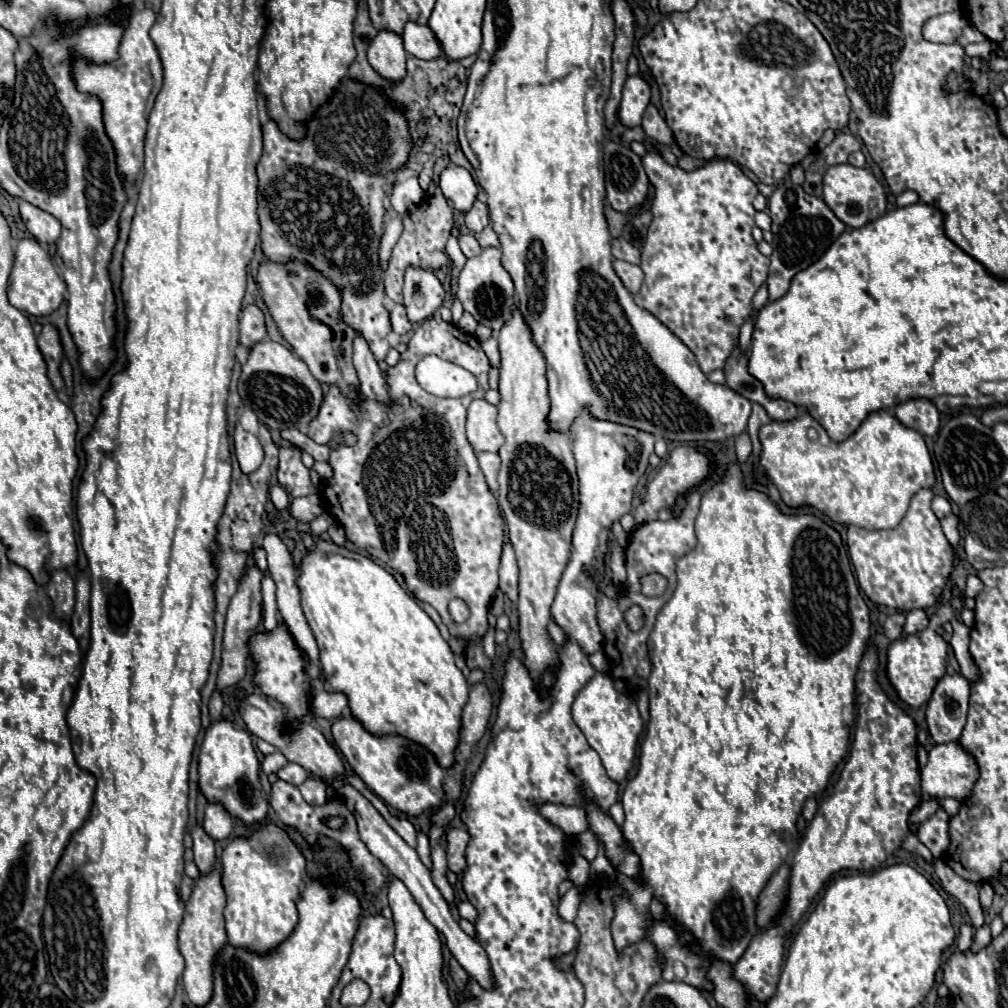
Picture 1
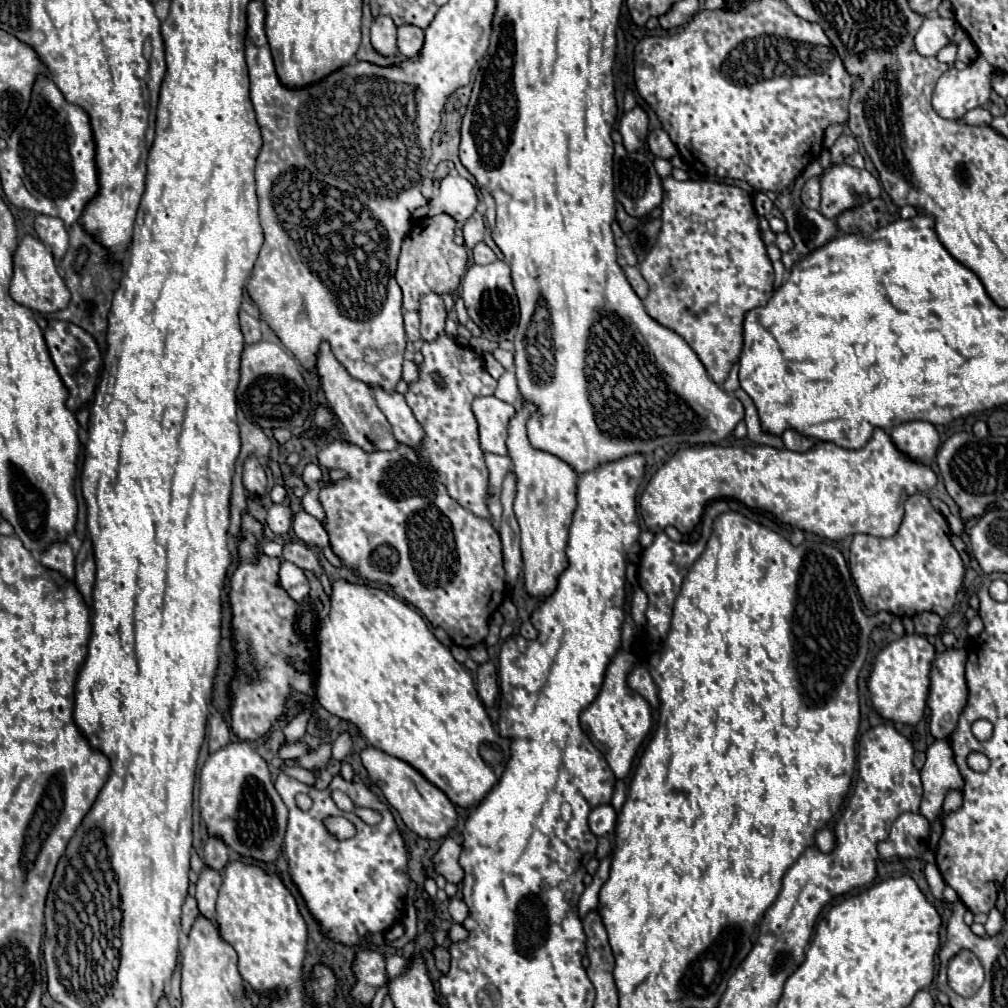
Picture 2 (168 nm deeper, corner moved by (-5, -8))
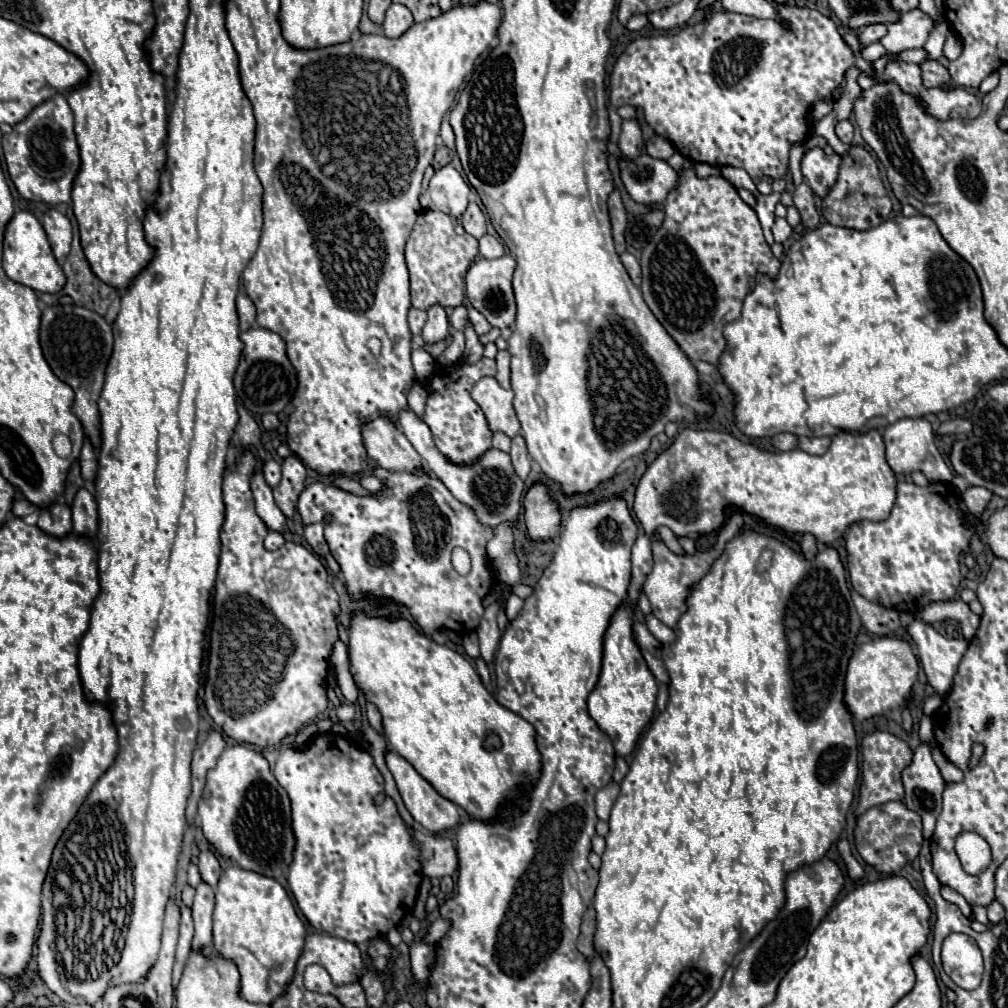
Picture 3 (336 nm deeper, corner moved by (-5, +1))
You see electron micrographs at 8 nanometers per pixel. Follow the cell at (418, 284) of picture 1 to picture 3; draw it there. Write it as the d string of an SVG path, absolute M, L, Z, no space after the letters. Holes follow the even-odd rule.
M431 306L427 310L429 318L425 322L425 328L423 328L423 340L425 344L435 344L435 342L441 342L447 334L449 334L449 322L447 322L447 314L441 306Z

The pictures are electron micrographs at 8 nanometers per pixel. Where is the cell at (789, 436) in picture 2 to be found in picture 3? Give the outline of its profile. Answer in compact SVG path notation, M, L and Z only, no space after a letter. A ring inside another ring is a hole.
M801 436L799 438L799 448L803 450L803 452L809 452L809 454L825 454L827 452L827 448L829 448L829 444L831 444L831 438L829 436L821 436L821 438L805 438L805 436Z

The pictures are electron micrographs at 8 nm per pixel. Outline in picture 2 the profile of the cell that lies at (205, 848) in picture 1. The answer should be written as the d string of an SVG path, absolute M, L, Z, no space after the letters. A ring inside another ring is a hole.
M203 865L203 871L199 875L197 881L197 903L199 903L199 911L213 919L215 917L215 901L217 901L217 891L221 887L221 873L217 873L215 869L209 869L209 865Z

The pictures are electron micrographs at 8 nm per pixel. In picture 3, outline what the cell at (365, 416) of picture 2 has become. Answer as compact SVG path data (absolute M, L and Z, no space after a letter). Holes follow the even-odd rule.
M377 418L369 422L363 428L363 438L369 458L373 458L379 468L385 468L389 472L423 470L423 462L417 450L389 420Z

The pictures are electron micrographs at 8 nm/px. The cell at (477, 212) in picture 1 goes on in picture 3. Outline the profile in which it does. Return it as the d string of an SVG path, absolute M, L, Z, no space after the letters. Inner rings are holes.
M469 202L467 210L463 212L463 228L465 228L467 234L471 234L475 238L481 238L487 232L485 216L483 216L481 208L475 202Z

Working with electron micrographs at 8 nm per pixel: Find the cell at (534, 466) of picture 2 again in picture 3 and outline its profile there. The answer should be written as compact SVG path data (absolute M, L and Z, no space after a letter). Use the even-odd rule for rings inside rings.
M533 486L525 494L525 526L533 540L547 540L559 532L561 514L545 486Z

